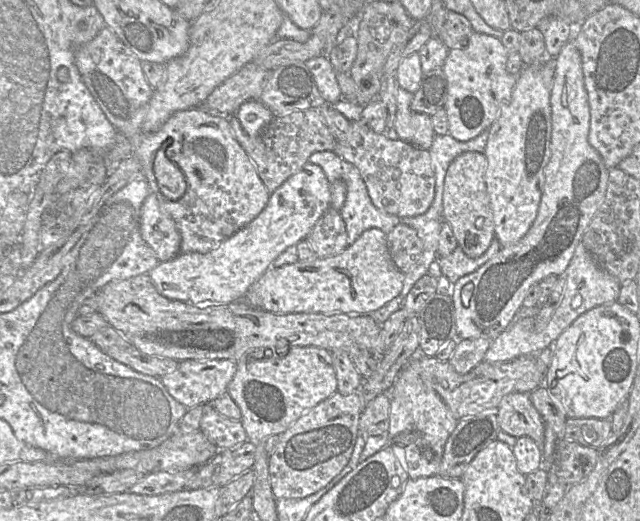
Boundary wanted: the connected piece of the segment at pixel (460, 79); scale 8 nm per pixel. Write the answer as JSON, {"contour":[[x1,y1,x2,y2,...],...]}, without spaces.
{"contour":[[472,32,465,44,450,49,443,64,448,82,445,110,449,134,458,141,469,141,489,129,502,106,509,100,517,76,507,70,508,51,500,39]]}

